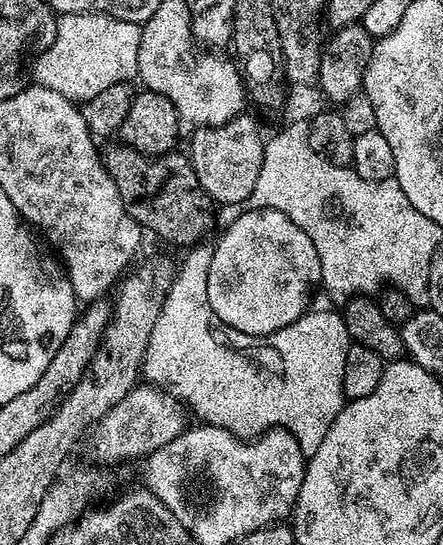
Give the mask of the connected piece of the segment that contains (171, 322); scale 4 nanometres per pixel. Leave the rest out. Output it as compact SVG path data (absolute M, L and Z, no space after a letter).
M208 242L197 244L187 251L188 259L185 260L184 266L182 262L176 279L172 282L168 298L164 301L164 308L156 321L154 332L151 336L151 342L148 345L148 353L146 355L147 377L151 379L155 385L171 391L185 403L190 404L190 402L193 402L193 404L204 413L203 421L207 423L207 425L217 426L223 430L228 430L236 435L237 438L243 438L245 440L251 440L263 434L265 430L279 428L288 429L298 440L304 452L306 454L311 454L321 446L321 442L325 439L330 425L337 418L341 408L346 404L344 396L346 353L349 352L352 341L349 336L349 330L346 328L343 315L339 311L334 312L332 310L313 309L296 320L294 324L287 325L286 328L279 329L278 332L266 335L238 332L233 326L228 326L218 315L216 315L210 302L210 296L208 295L208 273L210 272L210 264L213 263L213 252L215 247L209 244Z

